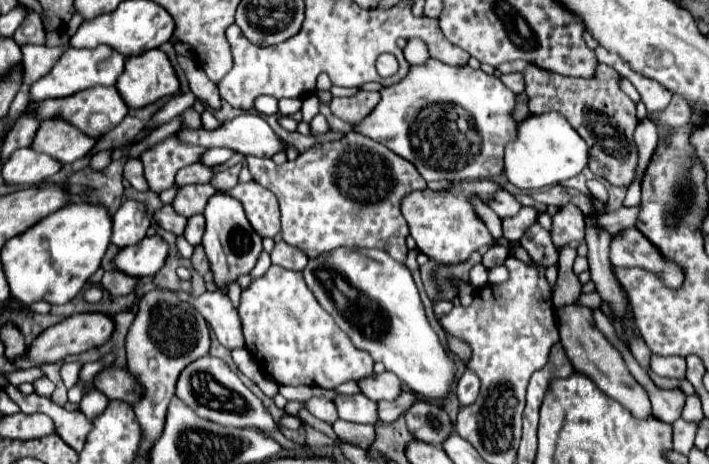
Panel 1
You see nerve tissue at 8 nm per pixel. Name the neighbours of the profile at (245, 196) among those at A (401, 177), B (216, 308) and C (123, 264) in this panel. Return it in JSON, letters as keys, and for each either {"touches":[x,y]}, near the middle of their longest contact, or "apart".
{"A":{"touches":[275,198]},"B":"apart","C":"apart"}

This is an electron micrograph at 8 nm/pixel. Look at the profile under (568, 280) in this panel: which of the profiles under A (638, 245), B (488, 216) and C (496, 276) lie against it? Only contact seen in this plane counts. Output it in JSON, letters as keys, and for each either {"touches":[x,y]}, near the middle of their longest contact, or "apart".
{"A":"apart","B":"apart","C":"apart"}

